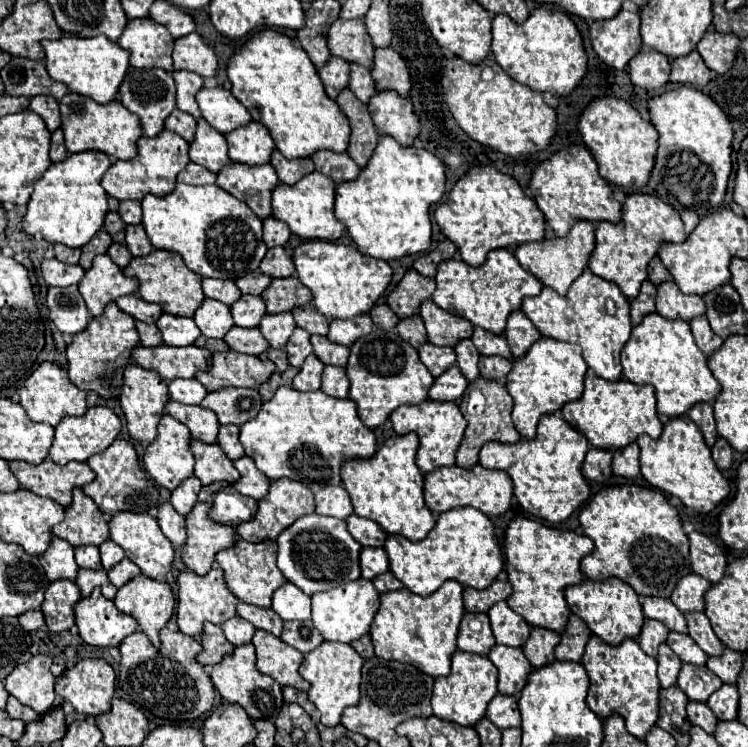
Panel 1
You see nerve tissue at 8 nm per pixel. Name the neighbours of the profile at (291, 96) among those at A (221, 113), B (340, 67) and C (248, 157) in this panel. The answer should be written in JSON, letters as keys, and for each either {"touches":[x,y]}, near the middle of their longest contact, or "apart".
{"A":{"touches":[241,103]},"B":{"touches":[323,86]},"C":{"touches":[267,129]}}

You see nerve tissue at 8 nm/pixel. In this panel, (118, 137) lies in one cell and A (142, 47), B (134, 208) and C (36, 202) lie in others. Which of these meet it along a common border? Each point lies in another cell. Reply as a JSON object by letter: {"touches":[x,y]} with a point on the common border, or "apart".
{"A":"apart","B":"apart","C":{"touches":[93,149]}}

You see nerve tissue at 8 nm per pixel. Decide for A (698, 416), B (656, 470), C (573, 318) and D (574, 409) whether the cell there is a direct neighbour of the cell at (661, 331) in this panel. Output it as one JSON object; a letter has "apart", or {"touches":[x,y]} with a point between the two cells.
{"A":{"touches":[696,403]},"B":{"touches":[678,416]},"C":{"touches":[621,350]},"D":{"touches":[645,383]}}

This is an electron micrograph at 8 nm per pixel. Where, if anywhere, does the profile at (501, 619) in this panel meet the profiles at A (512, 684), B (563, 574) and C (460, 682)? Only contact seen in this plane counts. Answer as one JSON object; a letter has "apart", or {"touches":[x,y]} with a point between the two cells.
{"A":{"touches":[508,645]},"B":{"touches":[517,613]},"C":"apart"}

